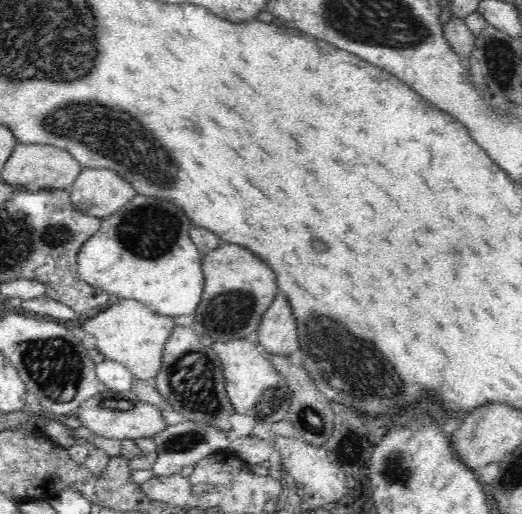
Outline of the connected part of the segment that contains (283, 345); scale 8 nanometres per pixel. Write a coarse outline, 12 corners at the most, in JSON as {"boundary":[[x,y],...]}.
{"boundary":[[282,291],[256,341],[268,355],[300,349],[298,321]]}

